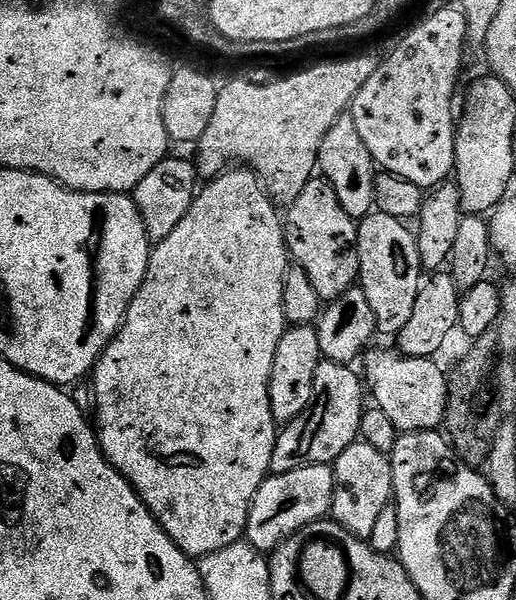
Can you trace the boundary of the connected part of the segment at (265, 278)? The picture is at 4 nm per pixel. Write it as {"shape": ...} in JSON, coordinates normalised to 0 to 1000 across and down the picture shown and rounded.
{"shape":[[[442,282],[434,285],[430,292],[419,292],[417,297],[407,300],[395,312],[401,313],[397,313],[395,318],[391,313],[391,317],[380,323],[374,342],[366,348],[366,355],[359,355],[359,362],[351,362],[351,375],[343,375],[343,382],[335,382],[335,388],[328,388],[328,395],[306,400],[306,403],[298,407],[285,460],[273,475],[273,482],[266,488],[266,495],[250,508],[250,522],[242,528],[238,547],[227,555],[223,567],[207,577],[200,593],[186,602],[184,617],[180,620],[180,637],[184,640],[184,653],[188,655],[188,675],[180,687],[180,705],[188,713],[192,747],[198,748],[202,762],[215,770],[219,782],[227,782],[227,788],[234,788],[234,795],[242,795],[242,802],[250,802],[250,808],[258,808],[258,815],[269,823],[273,835],[289,848],[289,855],[297,855],[297,862],[312,875],[312,882],[320,882],[320,888],[328,888],[328,895],[333,902],[341,905],[360,925],[372,928],[391,928],[405,922],[421,922],[421,915],[436,915],[444,908],[461,905],[473,897],[490,828],[498,828],[498,815],[506,815],[506,808],[516,802],[525,785],[537,707],[529,695],[529,682],[521,675],[521,635],[529,622],[529,595],[537,595],[537,575],[545,575],[545,562],[560,543],[556,530],[552,528],[552,515],[548,513],[548,477],[552,475],[552,462],[556,460],[560,427],[556,422],[556,403],[548,393],[548,365],[545,363],[543,347],[537,343],[533,333],[519,325],[508,305],[502,303],[500,292],[484,282]]]}

